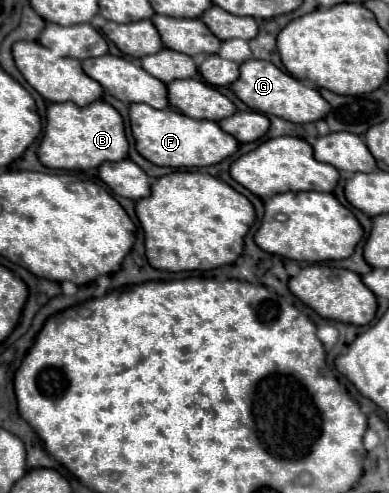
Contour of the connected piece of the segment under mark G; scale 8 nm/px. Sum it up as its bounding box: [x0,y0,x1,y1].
[230,59,330,123]

